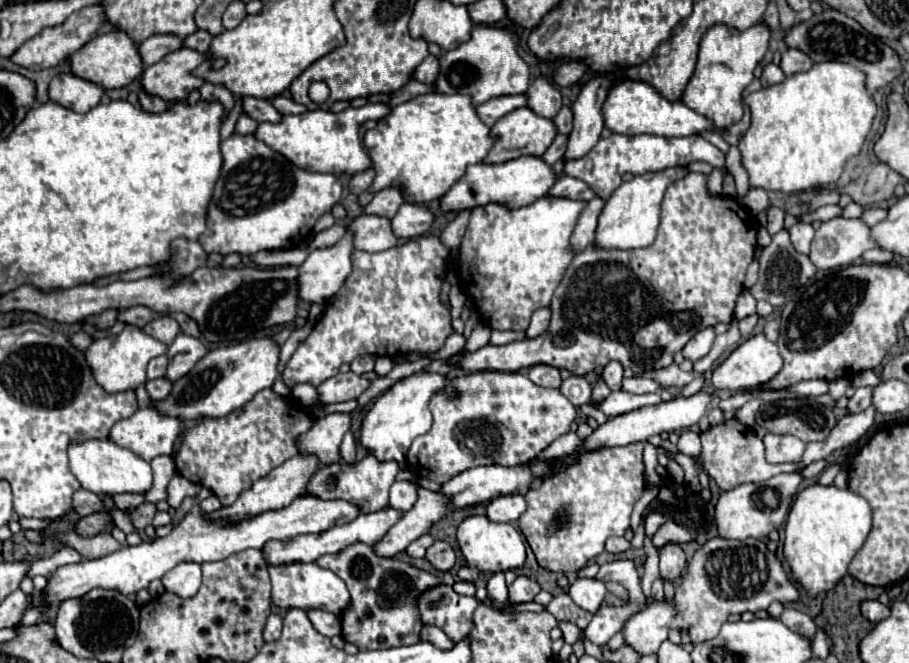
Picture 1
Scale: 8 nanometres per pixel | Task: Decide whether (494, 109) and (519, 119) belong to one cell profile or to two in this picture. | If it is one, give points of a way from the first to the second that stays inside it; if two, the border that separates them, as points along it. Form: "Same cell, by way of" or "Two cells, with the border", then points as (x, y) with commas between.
Two cells, with the border (490, 127), (502, 116), (527, 106)

